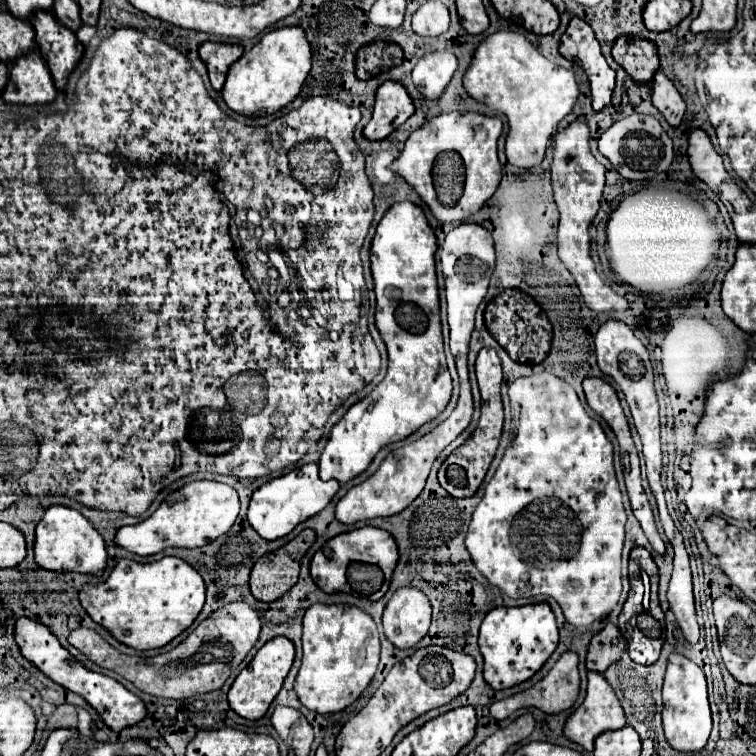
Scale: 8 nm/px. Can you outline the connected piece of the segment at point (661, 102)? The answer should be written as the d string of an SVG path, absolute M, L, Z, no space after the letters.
M656 72L652 80L652 102L662 112L662 116L670 126L680 126L686 104L678 94L678 90L674 88L674 84L662 72Z

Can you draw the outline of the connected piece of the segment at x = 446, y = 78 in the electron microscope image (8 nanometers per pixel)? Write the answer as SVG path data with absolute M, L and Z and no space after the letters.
M448 50L430 52L418 60L412 70L412 82L418 92L428 100L438 100L446 90L452 74L456 72L456 56Z

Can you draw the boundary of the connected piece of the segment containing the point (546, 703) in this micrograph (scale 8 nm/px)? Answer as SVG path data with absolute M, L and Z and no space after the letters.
M564 652L558 662L552 666L552 670L540 680L536 682L532 688L520 692L520 694L514 694L514 696L508 696L508 698L502 698L494 704L490 704L490 714L496 718L496 720L502 720L502 718L508 718L514 710L518 708L528 708L528 706L534 706L534 708L540 708L542 712L546 714L558 714L562 710L568 710L576 698L578 698L578 690L580 690L580 676L578 676L578 656L574 652Z

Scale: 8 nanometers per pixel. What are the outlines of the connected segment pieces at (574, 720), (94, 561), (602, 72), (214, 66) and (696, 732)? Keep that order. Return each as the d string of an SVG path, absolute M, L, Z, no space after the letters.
M588 672L588 692L586 698L582 702L580 708L576 708L572 712L572 716L566 720L564 724L564 736L576 744L580 744L584 750L592 752L592 744L594 740L608 730L620 730L626 726L626 716L624 710L620 706L620 702L616 700L614 690L610 688L610 684L606 682L606 678L600 672Z
M62 504L50 506L36 526L34 556L38 566L58 572L84 572L100 576L106 568L106 544L94 524L76 508Z
M582 18L570 20L560 42L560 54L584 68L592 88L594 112L600 112L604 106L608 106L612 100L616 72L606 64L594 30Z
M204 42L198 48L198 54L202 58L202 62L208 68L208 76L212 82L212 88L216 92L222 90L224 82L226 82L226 72L228 68L242 56L242 46L234 46L234 44L222 44L222 42Z
M670 654L664 688L662 688L662 700L664 700L662 722L668 744L678 752L700 752L706 746L712 730L704 672L686 656Z

